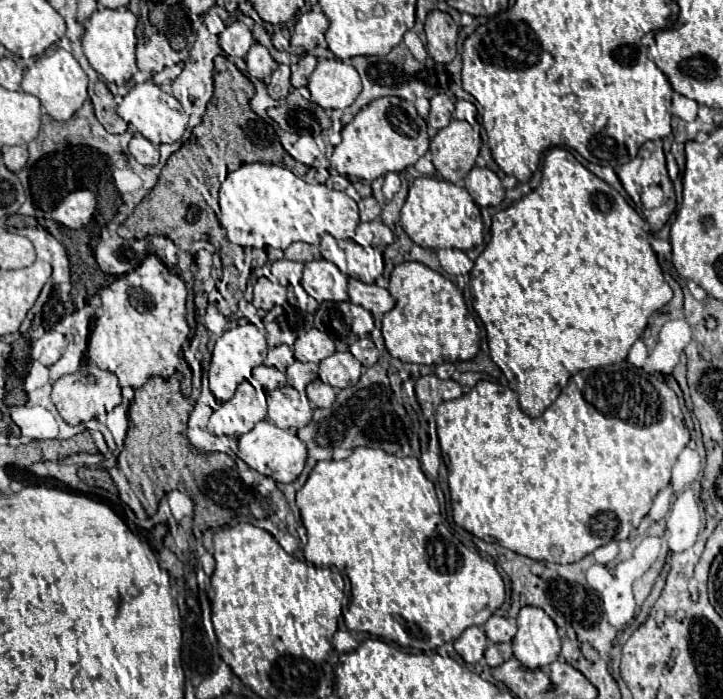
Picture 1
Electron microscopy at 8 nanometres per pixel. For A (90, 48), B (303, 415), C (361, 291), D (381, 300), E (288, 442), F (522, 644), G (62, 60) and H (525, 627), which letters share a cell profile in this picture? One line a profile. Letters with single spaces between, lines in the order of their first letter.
A
B
C D
E
F H
G

